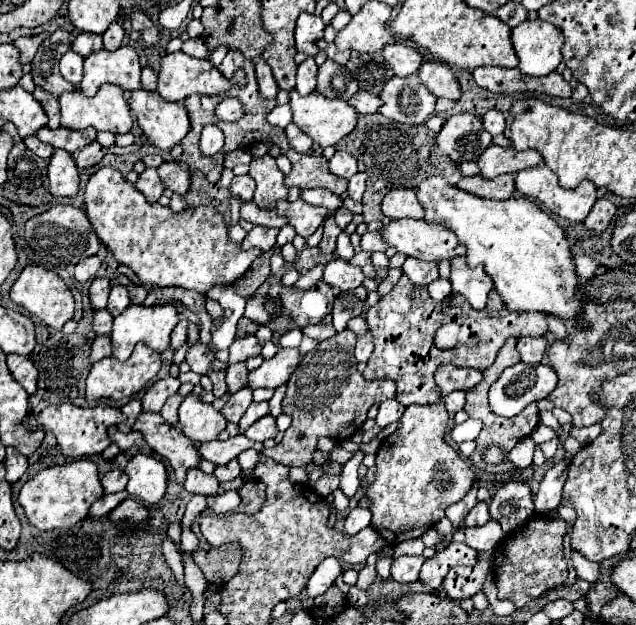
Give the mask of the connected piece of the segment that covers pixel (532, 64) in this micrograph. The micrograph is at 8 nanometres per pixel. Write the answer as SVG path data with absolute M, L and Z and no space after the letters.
M524 20L512 28L512 44L526 76L546 76L562 62L562 32L544 20Z

